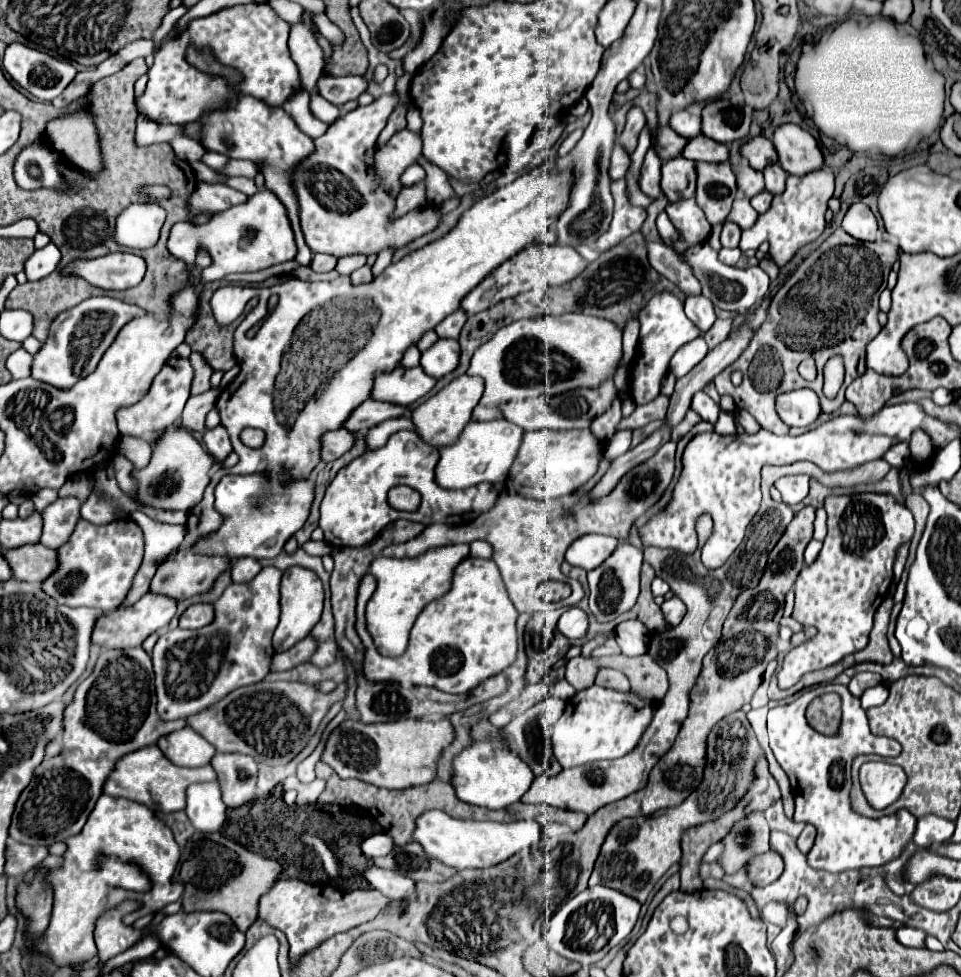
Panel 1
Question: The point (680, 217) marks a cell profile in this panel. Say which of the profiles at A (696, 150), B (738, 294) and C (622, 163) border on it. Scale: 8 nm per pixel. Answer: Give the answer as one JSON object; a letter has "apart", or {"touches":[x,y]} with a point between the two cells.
{"A":"apart","B":{"touches":[694,244]},"C":"apart"}

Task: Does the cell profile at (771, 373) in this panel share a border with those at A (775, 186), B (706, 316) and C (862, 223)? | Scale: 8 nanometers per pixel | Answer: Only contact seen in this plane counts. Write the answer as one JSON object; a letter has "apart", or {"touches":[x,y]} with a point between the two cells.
{"A":"apart","B":"apart","C":{"touches":[857,238]}}

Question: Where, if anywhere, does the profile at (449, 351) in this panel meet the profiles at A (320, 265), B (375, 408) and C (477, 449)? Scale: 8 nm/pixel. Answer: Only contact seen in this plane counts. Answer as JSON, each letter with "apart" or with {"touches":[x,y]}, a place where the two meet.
{"A":"apart","B":"apart","C":"apart"}

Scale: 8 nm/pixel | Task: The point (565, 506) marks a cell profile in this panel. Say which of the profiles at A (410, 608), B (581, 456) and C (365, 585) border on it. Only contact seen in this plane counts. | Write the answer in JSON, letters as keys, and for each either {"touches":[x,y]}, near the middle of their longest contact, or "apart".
{"A":{"touches":[425,551]},"B":{"touches":[546,500]},"C":{"touches":[504,584]}}

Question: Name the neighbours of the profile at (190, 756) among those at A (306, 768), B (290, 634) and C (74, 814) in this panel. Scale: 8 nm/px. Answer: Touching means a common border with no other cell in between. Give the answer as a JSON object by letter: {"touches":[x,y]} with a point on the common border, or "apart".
{"A":"apart","B":"apart","C":{"touches":[170,732]}}

